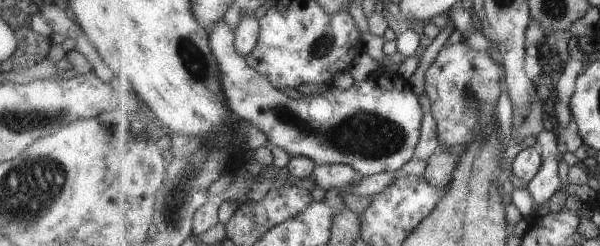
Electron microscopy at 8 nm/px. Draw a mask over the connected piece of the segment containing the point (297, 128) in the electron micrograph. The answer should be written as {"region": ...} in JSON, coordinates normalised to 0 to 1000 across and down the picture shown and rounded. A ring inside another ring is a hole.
{"region":[[[368,73],[350,126],[350,175],[355,215],[362,228],[367,256],[367,289],[372,297],[372,346],[373,374],[377,378],[377,398],[380,411],[380,431],[387,443],[388,459],[398,476],[398,484],[408,496],[423,500],[435,533],[440,533],[448,561],[448,589],[458,589],[470,602],[482,634],[512,634],[523,646],[528,671],[542,667],[578,667],[593,687],[602,715],[617,720],[620,711],[635,699],[657,699],[667,691],[680,654],[685,654],[690,638],[690,614],[700,577],[700,557],[703,553],[703,516],[707,500],[705,443],[702,443],[702,419],[698,419],[698,394],[688,378],[688,354],[678,321],[670,317],[662,297],[650,297],[648,305],[625,305],[612,317],[608,329],[588,341],[580,366],[568,366],[555,346],[545,350],[545,374],[538,374],[533,386],[507,386],[500,402],[487,402],[482,386],[477,386],[472,370],[455,346],[455,329],[448,321],[442,301],[430,293],[425,276],[415,264],[412,240],[405,224],[398,224],[398,207],[393,195],[392,163],[393,142],[390,134],[392,114],[385,118],[375,77]]]}

